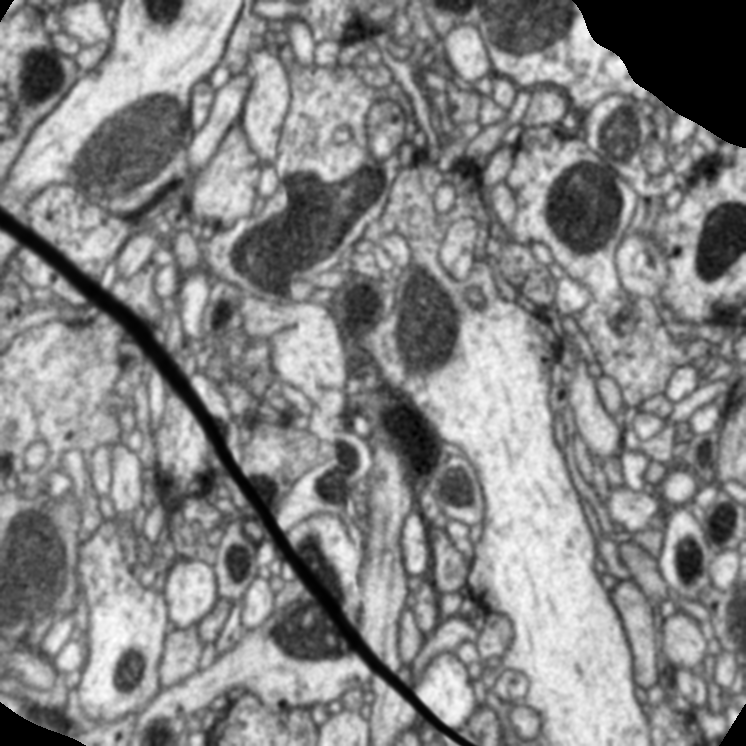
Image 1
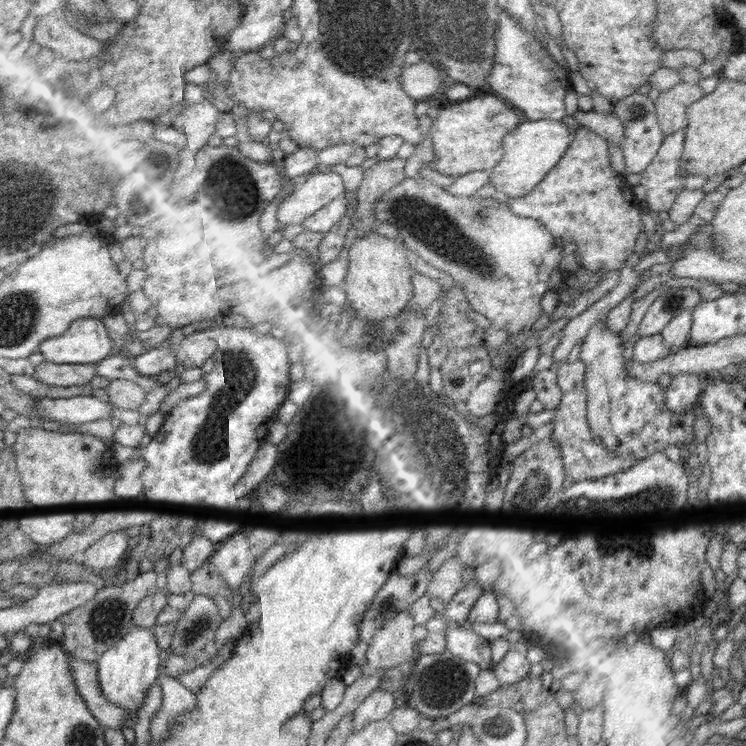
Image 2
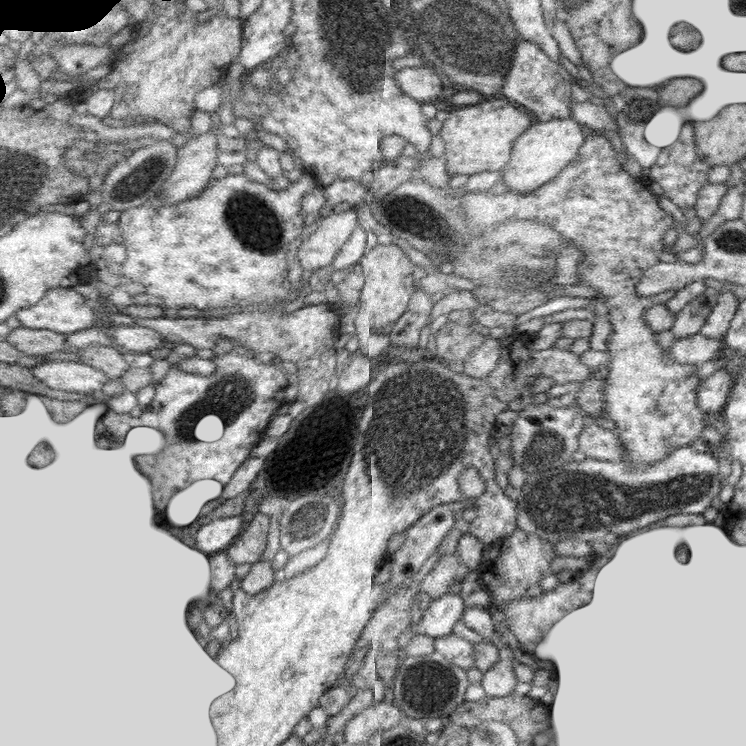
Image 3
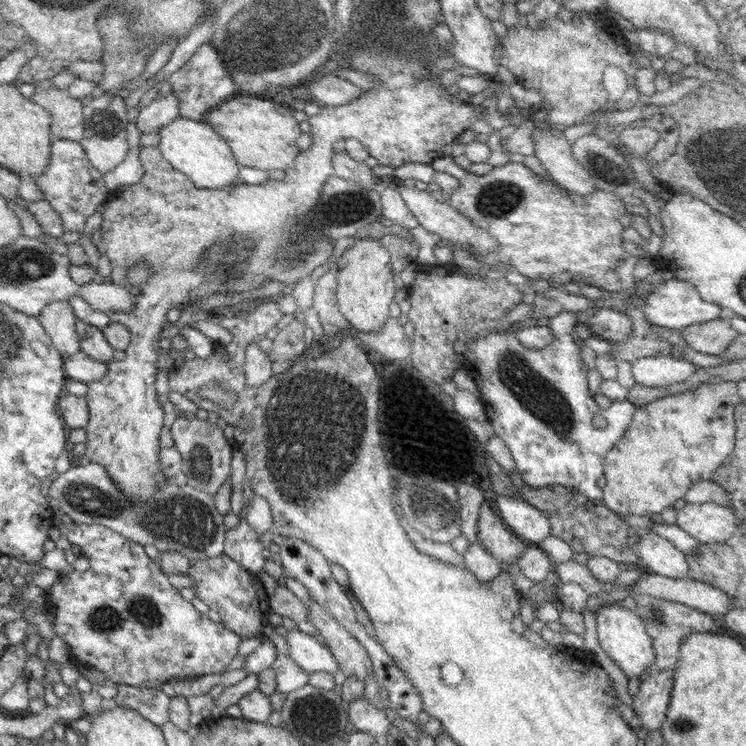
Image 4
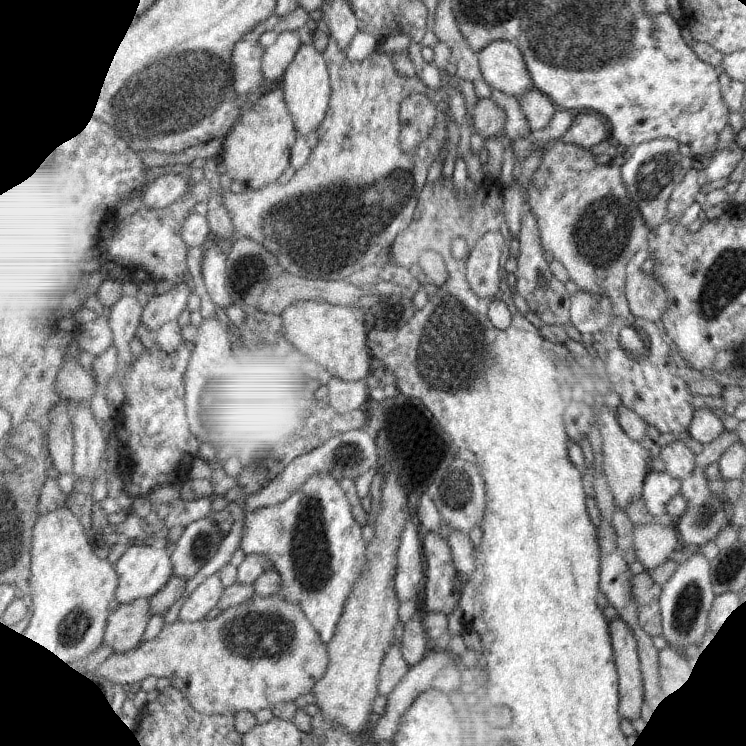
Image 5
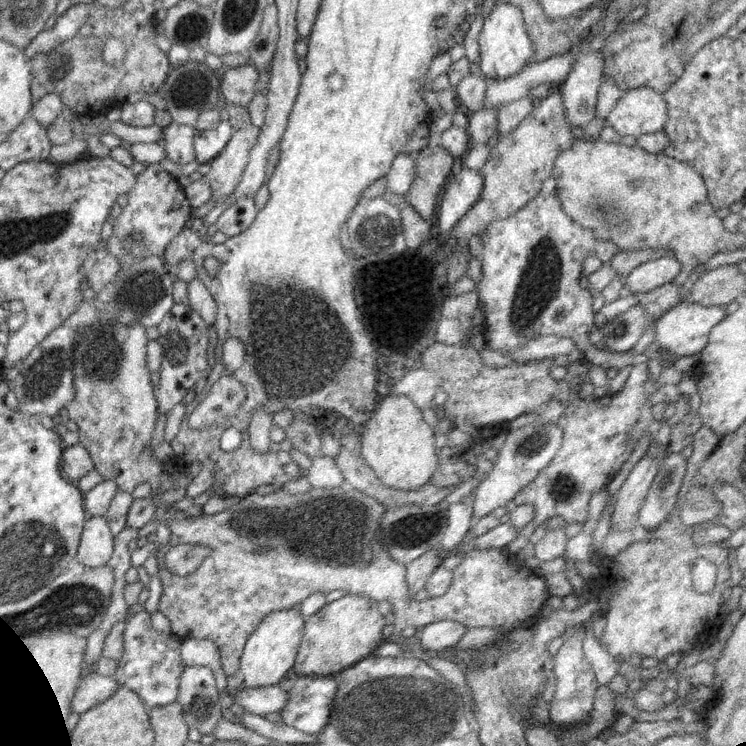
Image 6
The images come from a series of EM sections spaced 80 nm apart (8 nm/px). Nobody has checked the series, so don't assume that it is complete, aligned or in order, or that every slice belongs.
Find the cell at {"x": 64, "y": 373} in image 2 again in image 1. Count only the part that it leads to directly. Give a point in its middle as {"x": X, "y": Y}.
{"x": 184, "y": 648}

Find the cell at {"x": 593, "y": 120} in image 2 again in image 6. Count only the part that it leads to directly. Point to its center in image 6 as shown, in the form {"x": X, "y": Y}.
{"x": 261, "y": 700}

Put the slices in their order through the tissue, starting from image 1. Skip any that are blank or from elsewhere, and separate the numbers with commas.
1, 5, 6, 4, 3, 2

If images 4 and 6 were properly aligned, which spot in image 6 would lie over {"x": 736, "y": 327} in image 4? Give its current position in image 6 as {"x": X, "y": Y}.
{"x": 738, "y": 288}

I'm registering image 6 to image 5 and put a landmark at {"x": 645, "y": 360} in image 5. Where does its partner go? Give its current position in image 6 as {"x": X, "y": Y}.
{"x": 139, "y": 224}

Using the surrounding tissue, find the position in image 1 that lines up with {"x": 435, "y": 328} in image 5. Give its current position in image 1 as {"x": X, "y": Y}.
{"x": 411, "y": 318}

